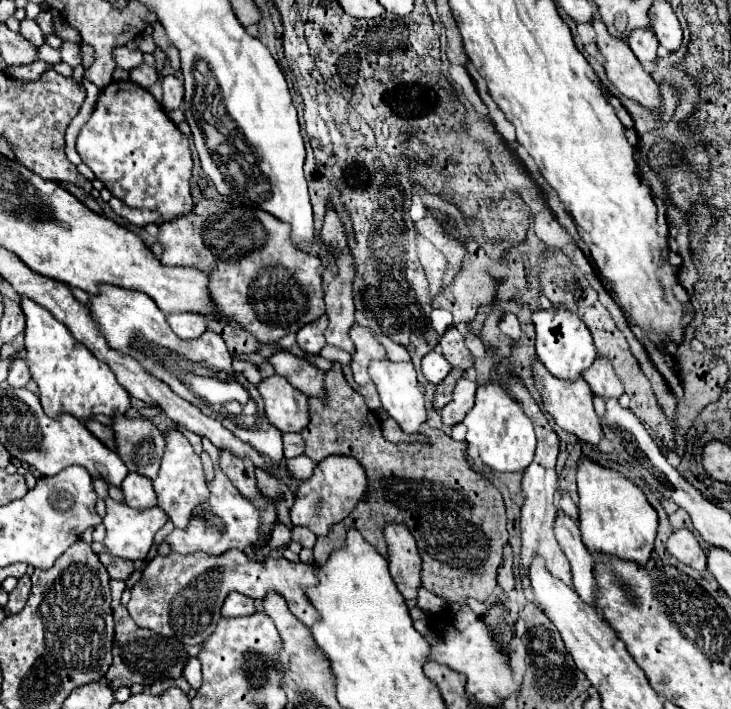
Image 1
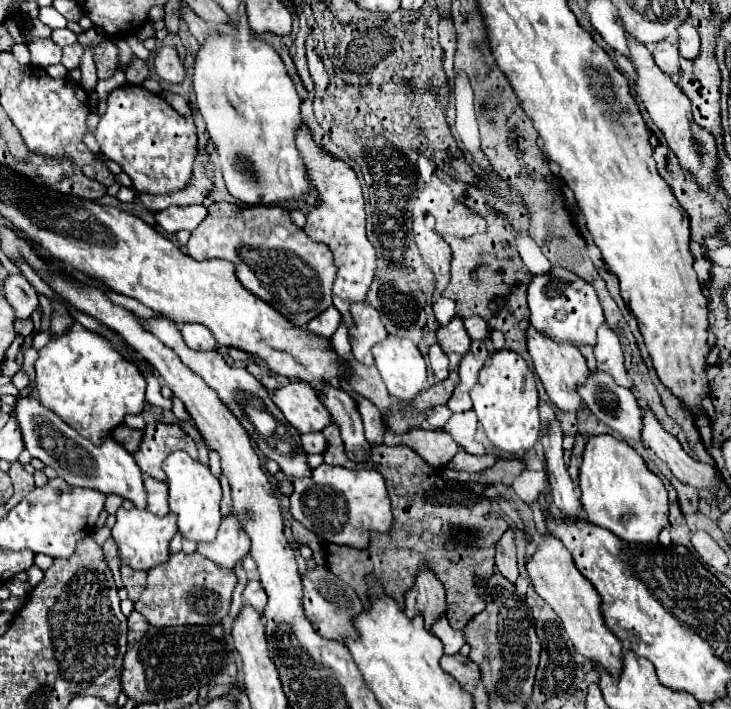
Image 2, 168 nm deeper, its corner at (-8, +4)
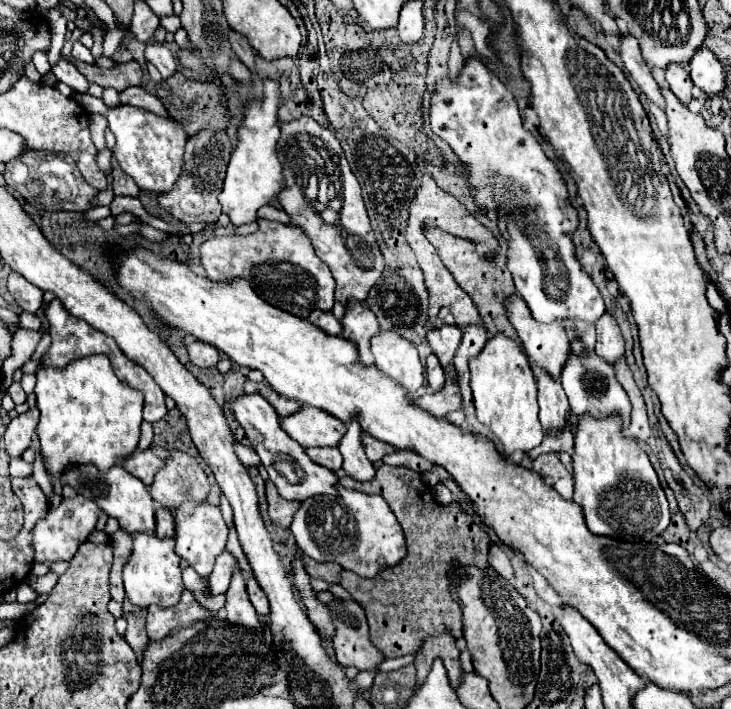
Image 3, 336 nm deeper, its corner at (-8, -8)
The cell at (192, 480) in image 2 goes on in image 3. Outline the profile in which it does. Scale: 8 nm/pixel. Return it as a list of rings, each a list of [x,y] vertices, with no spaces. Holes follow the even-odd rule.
[[[184,502],[174,512],[174,518],[176,518],[176,554],[184,558],[198,572],[200,578],[208,578],[214,568],[214,560],[218,554],[224,552],[228,538],[228,526],[220,510],[216,506],[210,506],[208,502],[204,504]]]

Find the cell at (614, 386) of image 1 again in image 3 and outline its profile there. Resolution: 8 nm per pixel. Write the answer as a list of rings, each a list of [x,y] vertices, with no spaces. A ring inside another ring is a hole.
[[[604,312],[596,322],[596,354],[614,364],[624,354],[624,338],[616,318]]]

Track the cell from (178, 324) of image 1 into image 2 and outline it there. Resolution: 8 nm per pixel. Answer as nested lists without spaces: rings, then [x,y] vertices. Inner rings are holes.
[[[182,324],[180,332],[184,336],[184,342],[192,348],[192,350],[208,350],[208,348],[216,348],[216,340],[212,336],[212,332],[204,326],[204,324]]]

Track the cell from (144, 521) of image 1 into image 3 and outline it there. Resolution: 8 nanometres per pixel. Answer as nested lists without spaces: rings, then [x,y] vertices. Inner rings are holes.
[[[150,532],[136,534],[134,552],[128,564],[124,566],[124,588],[126,598],[138,608],[148,608],[150,604],[176,606],[184,592],[184,582],[182,582],[180,556],[174,552],[174,538],[160,540]]]

